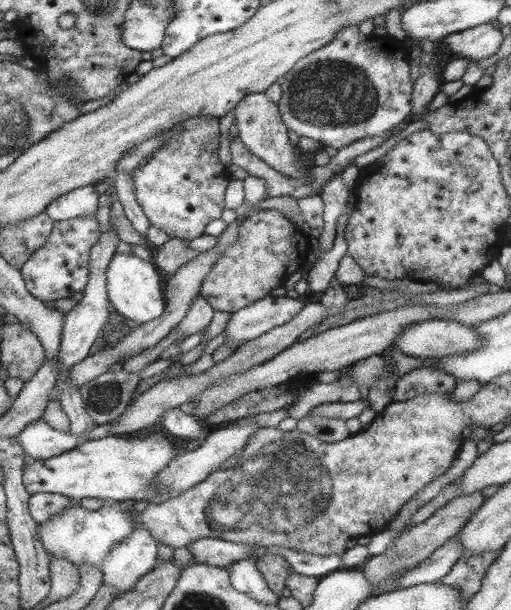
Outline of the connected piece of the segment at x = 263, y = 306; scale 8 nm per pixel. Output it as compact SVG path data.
M288 296L264 297L263 300L231 314L223 331L227 339L224 344L239 347L241 343L257 339L269 330L289 323L303 307L303 302Z

